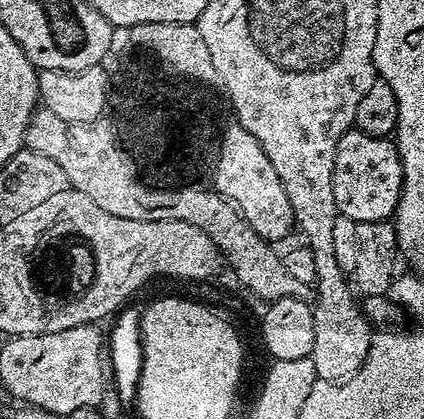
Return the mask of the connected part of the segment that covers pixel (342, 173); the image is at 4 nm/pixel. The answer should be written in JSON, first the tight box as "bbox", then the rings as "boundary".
{"bbox":[332,127,404,221],"boundary":[[[355,127],[348,130],[338,139],[338,147],[334,151],[334,169],[332,171],[332,187],[334,203],[339,216],[348,217],[352,221],[388,221],[396,212],[396,204],[402,191],[404,172],[396,146],[389,138],[371,137]]]}

